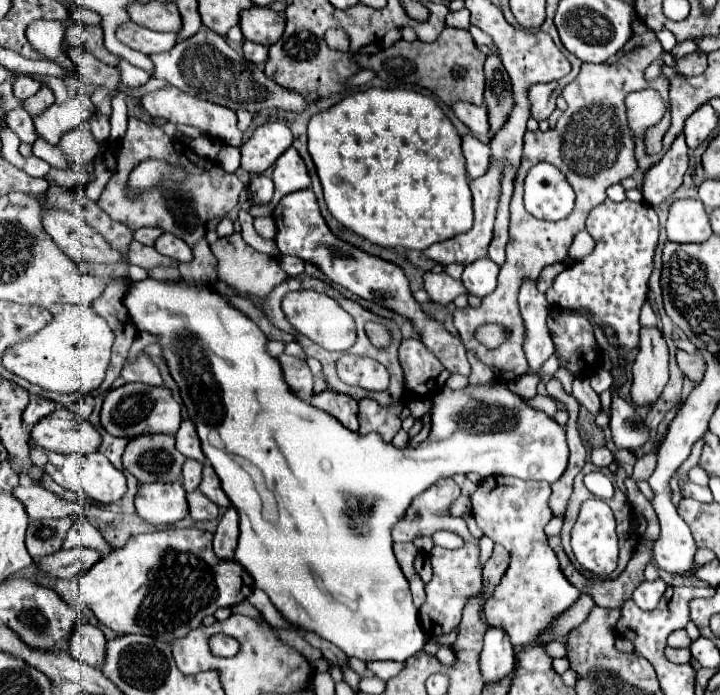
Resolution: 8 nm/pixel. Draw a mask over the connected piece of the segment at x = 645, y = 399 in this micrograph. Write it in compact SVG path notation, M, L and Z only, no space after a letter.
M641 327L639 353L633 361L631 395L635 405L651 405L669 381L667 343L659 327Z

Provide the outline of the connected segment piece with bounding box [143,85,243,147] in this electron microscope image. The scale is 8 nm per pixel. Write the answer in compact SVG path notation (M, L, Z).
M167 85L157 91L151 91L143 95L143 107L147 113L155 119L167 119L171 123L183 123L183 125L195 125L203 129L209 137L221 139L221 143L229 143L239 147L243 133L237 129L237 115L235 111L227 107L219 107L217 103L207 103L203 99L191 99L191 95L183 95L183 91L172 85Z

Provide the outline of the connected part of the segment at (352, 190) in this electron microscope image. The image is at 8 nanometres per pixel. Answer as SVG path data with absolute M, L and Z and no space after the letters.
M409 89L357 91L327 111L313 115L307 137L307 149L323 185L327 209L341 225L371 243L425 251L433 243L473 227L473 197L465 173L461 137L435 99Z

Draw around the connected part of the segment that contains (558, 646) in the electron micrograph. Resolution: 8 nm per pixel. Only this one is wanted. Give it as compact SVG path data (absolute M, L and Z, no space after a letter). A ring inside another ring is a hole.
M554 641L546 646L546 653L552 658L562 658L567 653L567 644L565 641Z

